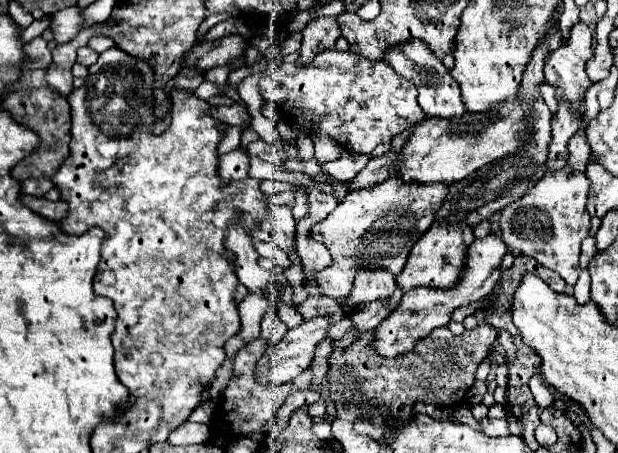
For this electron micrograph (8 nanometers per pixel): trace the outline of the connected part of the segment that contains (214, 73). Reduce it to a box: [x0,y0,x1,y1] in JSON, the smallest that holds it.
[204,65,233,85]

